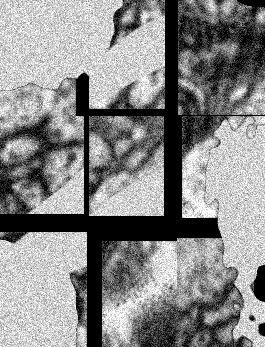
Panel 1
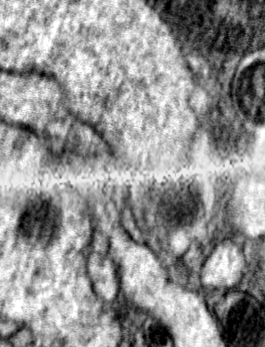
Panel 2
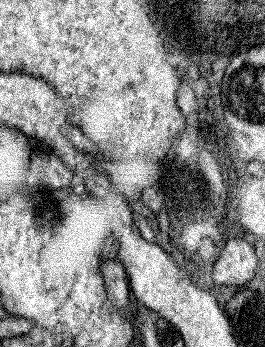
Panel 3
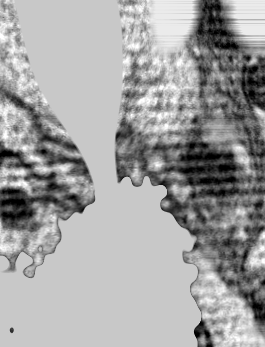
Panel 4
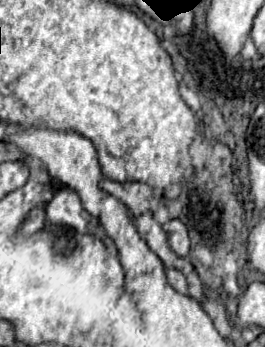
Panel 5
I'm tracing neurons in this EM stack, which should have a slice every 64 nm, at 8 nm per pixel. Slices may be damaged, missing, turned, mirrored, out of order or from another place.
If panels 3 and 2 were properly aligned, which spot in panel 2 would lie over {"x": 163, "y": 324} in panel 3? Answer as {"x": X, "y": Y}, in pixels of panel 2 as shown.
{"x": 152, "y": 325}

